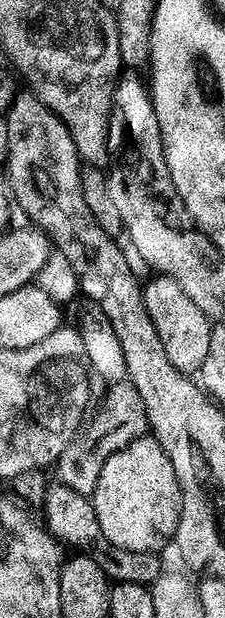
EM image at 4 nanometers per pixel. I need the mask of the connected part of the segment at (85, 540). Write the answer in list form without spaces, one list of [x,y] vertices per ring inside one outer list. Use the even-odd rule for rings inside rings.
[[[54,484],[46,491],[46,501],[40,507],[41,513],[46,513],[44,525],[50,531],[51,536],[58,539],[63,547],[75,546],[75,551],[88,552],[89,557],[100,564],[100,568],[105,572],[111,583],[117,584],[127,582],[128,584],[140,584],[150,586],[163,573],[161,557],[152,552],[128,552],[128,548],[116,548],[100,532],[100,520],[96,520],[94,503],[87,495],[80,492],[72,492],[72,488],[61,484]]]

